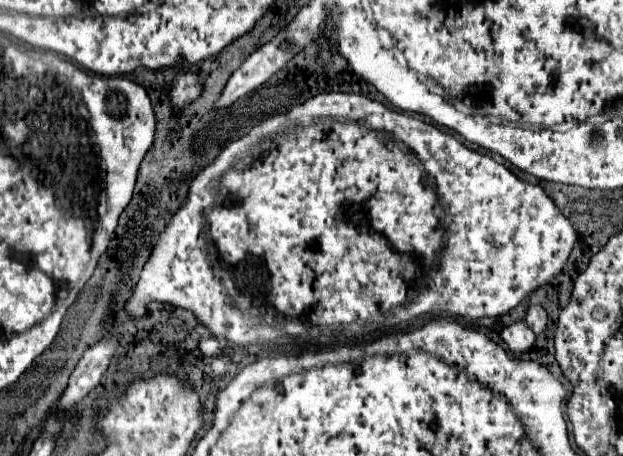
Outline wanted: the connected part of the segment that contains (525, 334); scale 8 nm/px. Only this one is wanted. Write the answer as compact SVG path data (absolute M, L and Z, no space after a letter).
M514 322L510 326L504 326L500 336L516 356L524 350L530 350L530 346L534 344L534 338L536 338L536 334L528 328L526 322Z

